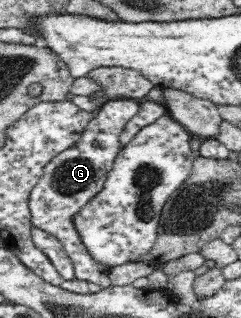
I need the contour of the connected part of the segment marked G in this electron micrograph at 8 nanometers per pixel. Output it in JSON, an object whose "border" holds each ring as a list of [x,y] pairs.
{"border":[[[130,98],[112,99],[103,103],[96,111],[96,117],[82,131],[80,139],[72,147],[68,147],[66,151],[58,153],[50,160],[29,197],[33,227],[54,235],[62,243],[74,264],[76,279],[92,282],[103,288],[112,286],[111,267],[98,262],[98,259],[90,254],[86,245],[82,243],[82,237],[74,226],[73,218],[82,207],[86,206],[86,203],[90,202],[90,199],[102,191],[108,172],[113,167],[121,148],[122,129],[138,113],[139,104],[139,101]]]}

